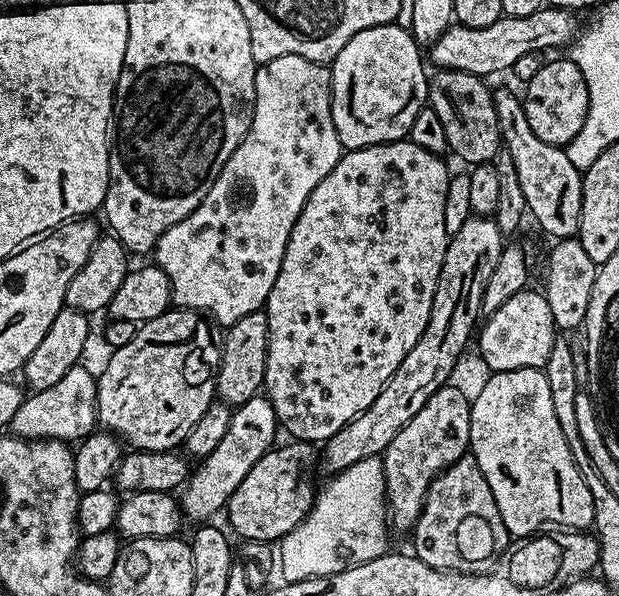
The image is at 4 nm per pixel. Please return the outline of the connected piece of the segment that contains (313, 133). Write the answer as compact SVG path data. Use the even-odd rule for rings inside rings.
M281 55L281 59L273 59L269 63L258 66L255 71L255 106L251 116L251 125L247 133L241 139L241 143L229 155L229 159L221 167L221 175L209 187L209 195L201 199L201 203L181 223L173 223L165 235L155 245L153 250L154 264L159 266L165 275L169 275L171 284L172 306L180 309L196 309L199 313L206 315L216 326L226 327L237 323L237 319L245 319L245 315L258 313L266 306L269 299L269 291L273 291L273 282L277 280L277 271L281 271L281 259L285 259L285 247L289 243L289 235L309 199L313 195L313 187L337 167L337 163L343 158L345 150L341 139L337 135L337 127L333 127L333 111L331 110L331 70L326 64L301 59L297 55Z

